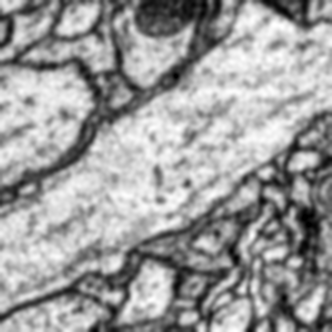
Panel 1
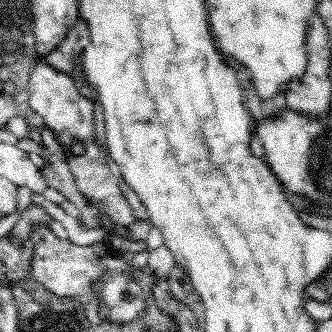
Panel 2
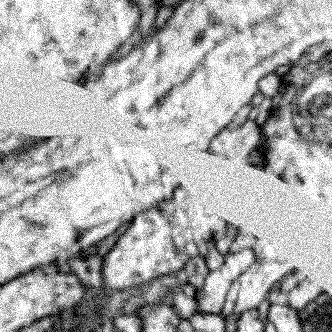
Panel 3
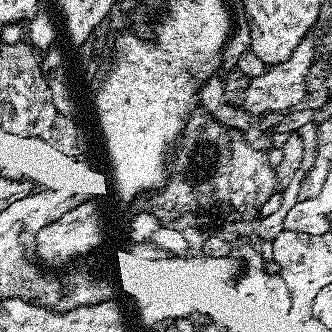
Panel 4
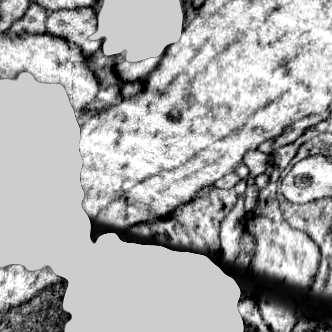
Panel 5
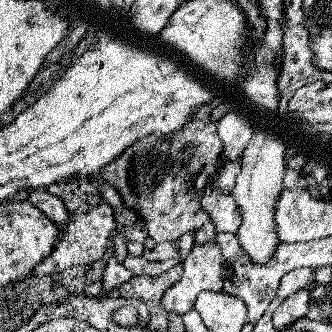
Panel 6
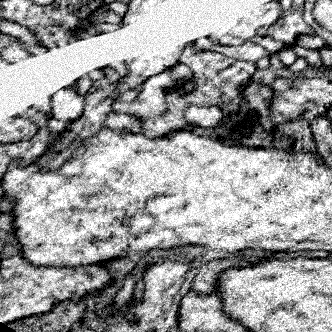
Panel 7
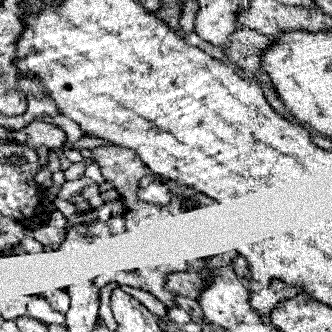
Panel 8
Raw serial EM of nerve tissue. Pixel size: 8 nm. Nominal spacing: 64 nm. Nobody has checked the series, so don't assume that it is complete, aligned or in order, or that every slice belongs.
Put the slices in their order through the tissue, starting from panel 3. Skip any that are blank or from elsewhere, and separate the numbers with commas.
3, 5, 2, 1, 8, 7, 6, 4

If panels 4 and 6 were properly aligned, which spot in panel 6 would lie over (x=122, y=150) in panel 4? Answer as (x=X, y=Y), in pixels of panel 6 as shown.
(x=135, y=76)

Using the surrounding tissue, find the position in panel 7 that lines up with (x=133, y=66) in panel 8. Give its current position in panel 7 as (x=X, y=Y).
(x=101, y=211)

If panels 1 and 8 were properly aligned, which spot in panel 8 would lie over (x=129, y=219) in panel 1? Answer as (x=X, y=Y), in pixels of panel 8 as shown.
(x=221, y=174)

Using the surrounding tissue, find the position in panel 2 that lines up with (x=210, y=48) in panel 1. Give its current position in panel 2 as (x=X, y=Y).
(x=285, y=194)

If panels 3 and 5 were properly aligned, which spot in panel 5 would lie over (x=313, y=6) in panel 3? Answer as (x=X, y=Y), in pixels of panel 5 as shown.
(x=307, y=72)

